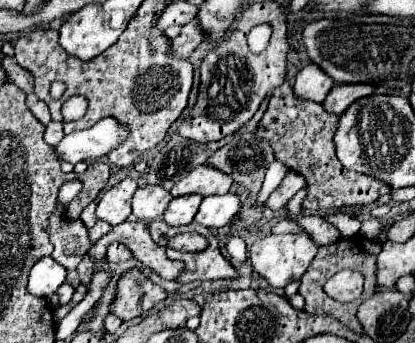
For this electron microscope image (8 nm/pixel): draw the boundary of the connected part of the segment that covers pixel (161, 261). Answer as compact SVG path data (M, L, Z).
M126 220L118 226L114 226L104 238L98 240L96 246L92 246L92 250L88 250L88 256L94 258L96 262L100 262L106 254L108 244L114 240L126 244L136 260L144 262L150 270L154 270L158 276L162 276L166 280L174 280L182 272L182 262L168 260L164 250L152 242L152 238L148 234L148 226L142 222L136 222L136 220Z

